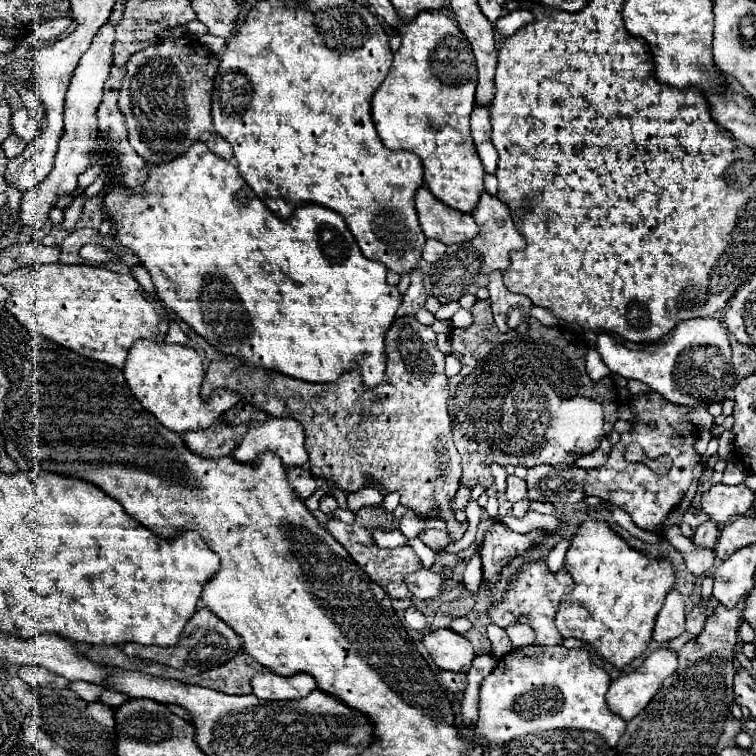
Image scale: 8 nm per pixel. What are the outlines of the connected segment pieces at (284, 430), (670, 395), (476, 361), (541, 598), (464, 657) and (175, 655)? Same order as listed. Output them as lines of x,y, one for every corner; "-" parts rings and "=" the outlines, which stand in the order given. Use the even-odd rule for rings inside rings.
269,418
265,422
253,420
247,436
235,448
233,458
249,464
265,450
275,452
283,460
285,468
303,466
309,460
303,426
293,418
=
713,318
683,320
661,342
653,342
645,350
629,350
611,334
601,332
597,336
597,352
611,372
621,374
623,378
641,380
673,404
709,406
713,402
731,398
735,386
729,332
719,320
=
477,300
475,306
473,306
473,324
469,328
453,328
451,330
451,348
453,348
453,354
459,358
461,362
461,372
453,378
449,378
449,416
451,416
451,428
453,428
453,440
455,440
455,446
461,454
461,466
463,466
463,476
461,476
461,484
467,486
467,488
475,488
477,484
481,484
483,488
489,488
493,484
493,476
489,472
489,464
491,462
497,462
501,466
505,464
513,464
513,466
525,466
525,468
531,468
531,466
537,466
537,464
573,464
577,460
577,456
581,454
587,454
587,452
593,452
601,438
607,434
607,424
605,424
605,416
609,416
611,420
611,430
613,430
613,422
617,420
617,404
615,404
615,398
611,396
603,396
601,392
601,382
593,382
589,378
589,374
585,372
585,352
587,352
587,346
583,346
583,338
575,336
573,332
569,330
561,330
561,328
549,328
549,326
543,326
541,322
535,320
535,348
529,344
529,338
515,338
513,334
501,334
495,324
493,324
493,314
491,314
491,304
489,300
=
543,560
529,562
529,564
523,564
521,570
511,576
507,592
503,594
503,598
499,602
491,604
487,614
489,614
491,622
495,622
497,626
503,626
503,628
517,622
521,616
527,616
529,626
537,634
535,644
539,644
539,646
561,644
563,638
561,638
559,630
555,628
555,614
557,614
557,608
559,608
563,596
569,594
571,590
573,590
573,578
565,568
561,568
559,572
551,572
=
437,628
423,636
423,646
427,648
431,660
441,670
453,670
453,672
467,672
471,668
471,662
475,658
473,644
449,630
449,628
=
199,608
195,612
195,618
187,622
185,630
179,636
179,642
175,646
139,646
139,644
125,644
123,652
127,656
139,656
139,658
147,658
147,660
155,660
161,664
167,664
171,668
179,668
185,670
189,674
201,674
209,668
215,668
219,664
225,664
227,660
231,660
235,656
235,652
241,648
241,640
239,636
221,620
217,618
211,610
207,608

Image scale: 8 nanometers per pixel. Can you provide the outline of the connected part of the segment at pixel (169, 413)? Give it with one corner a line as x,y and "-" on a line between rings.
137,340
133,348
129,348
129,356
123,368
125,380
137,400
143,404
145,410
155,414
155,418
173,432
187,432
209,426
217,416
227,412
227,408
235,406
241,398
239,392
217,388
209,400
200,396
200,387
205,374
201,356
187,346
181,344
167,344
167,342
149,342

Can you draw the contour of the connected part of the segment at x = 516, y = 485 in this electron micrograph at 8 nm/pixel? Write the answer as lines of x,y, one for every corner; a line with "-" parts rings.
507,476
507,500
509,502
519,502
519,500
525,500
525,494
527,494
527,486
525,486
525,480
517,478
517,476

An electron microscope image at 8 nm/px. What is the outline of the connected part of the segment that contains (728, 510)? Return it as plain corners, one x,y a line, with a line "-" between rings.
715,484
709,490
703,492
703,508
711,514
711,520
717,524
729,522
733,516
745,514
755,500
755,492
747,488
745,484
727,486
727,484

